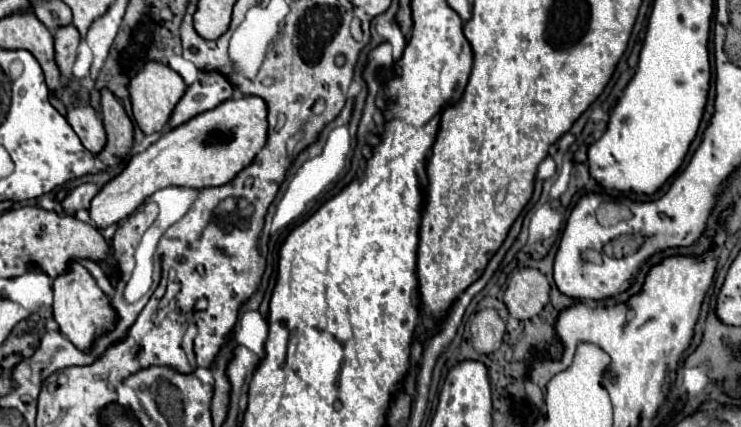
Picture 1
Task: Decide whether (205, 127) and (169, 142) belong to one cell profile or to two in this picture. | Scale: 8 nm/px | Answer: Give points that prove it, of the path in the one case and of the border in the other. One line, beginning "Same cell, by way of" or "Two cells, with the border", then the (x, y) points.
Same cell, by way of (187, 136)

